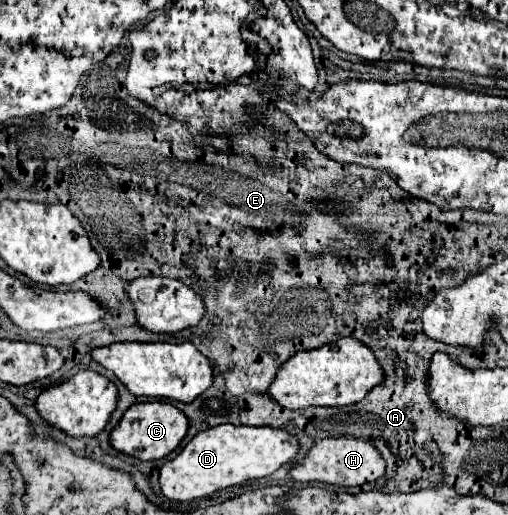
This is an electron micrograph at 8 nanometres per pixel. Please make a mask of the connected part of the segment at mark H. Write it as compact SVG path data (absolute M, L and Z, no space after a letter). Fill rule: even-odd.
M325 438L313 444L309 454L303 458L303 464L291 468L291 476L303 478L303 482L325 482L341 488L359 488L367 482L375 482L385 474L385 460L373 442L359 438Z

